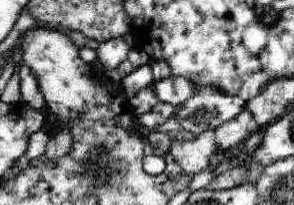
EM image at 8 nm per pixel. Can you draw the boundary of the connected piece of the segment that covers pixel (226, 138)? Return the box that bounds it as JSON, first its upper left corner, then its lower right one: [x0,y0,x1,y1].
[214,107,262,151]

